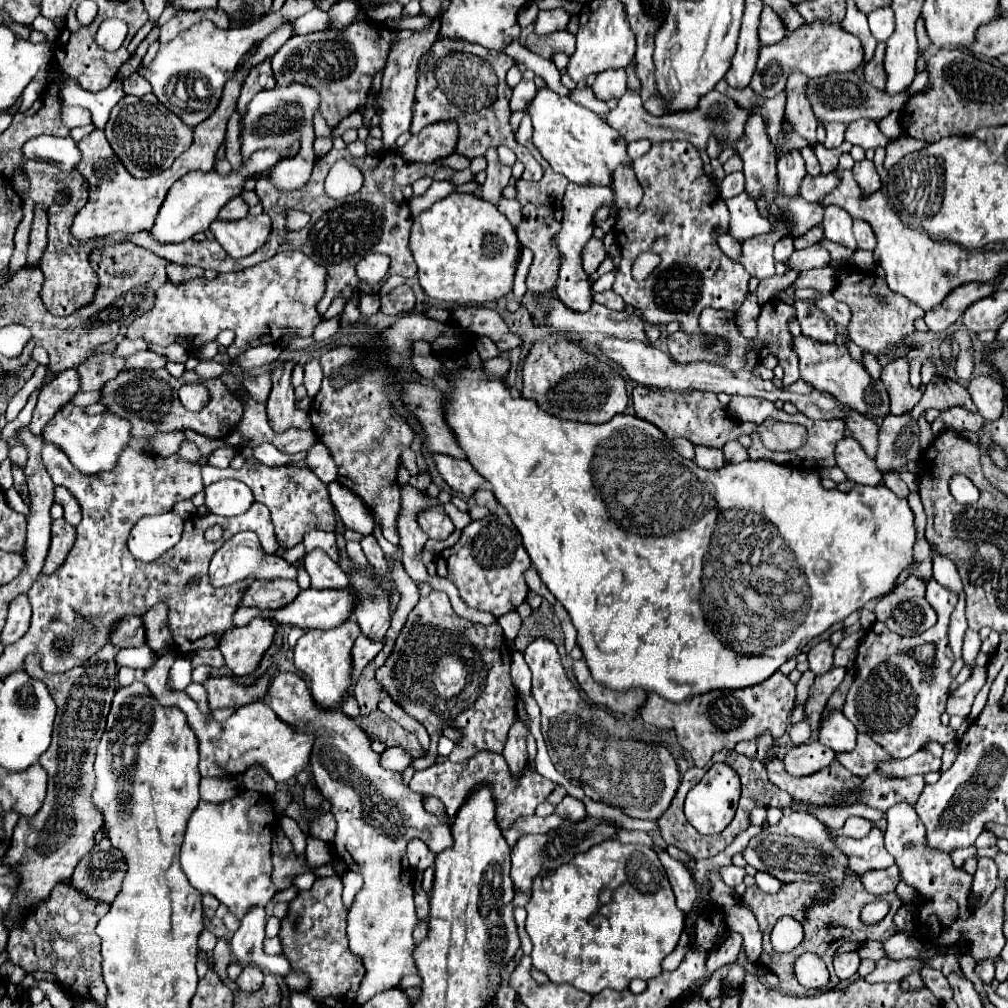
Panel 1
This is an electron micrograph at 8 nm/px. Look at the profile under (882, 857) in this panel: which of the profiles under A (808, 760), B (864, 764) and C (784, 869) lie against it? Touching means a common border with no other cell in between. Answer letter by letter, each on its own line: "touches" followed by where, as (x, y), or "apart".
A: apart
B: apart
C: touches (845, 854)

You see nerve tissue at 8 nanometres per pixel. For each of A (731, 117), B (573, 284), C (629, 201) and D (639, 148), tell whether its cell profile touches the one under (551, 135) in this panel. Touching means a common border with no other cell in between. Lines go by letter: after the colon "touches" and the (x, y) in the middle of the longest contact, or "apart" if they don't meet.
A: touches (616, 130)
B: touches (589, 185)
C: touches (616, 171)
D: touches (628, 152)

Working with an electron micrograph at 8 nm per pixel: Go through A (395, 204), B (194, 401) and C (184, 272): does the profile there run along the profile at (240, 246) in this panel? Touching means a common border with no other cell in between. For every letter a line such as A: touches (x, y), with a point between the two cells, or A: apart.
A: touches (260, 246)
B: apart
C: apart

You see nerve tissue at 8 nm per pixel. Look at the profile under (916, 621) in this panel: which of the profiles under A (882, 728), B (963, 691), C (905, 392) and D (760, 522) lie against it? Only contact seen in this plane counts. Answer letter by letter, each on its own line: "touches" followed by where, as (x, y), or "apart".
A: touches (924, 630)
B: apart
C: apart
D: touches (884, 594)

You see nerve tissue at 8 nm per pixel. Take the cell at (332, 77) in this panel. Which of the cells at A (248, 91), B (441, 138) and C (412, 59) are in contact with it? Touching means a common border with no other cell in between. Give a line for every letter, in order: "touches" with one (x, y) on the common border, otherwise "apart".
A: touches (272, 71)
B: apart
C: touches (386, 58)

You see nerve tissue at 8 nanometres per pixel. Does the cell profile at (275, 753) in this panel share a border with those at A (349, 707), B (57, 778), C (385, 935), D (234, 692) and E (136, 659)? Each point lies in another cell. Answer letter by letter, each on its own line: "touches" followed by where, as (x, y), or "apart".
A: apart
B: touches (116, 678)
C: touches (294, 727)
D: touches (250, 702)
E: touches (139, 668)

